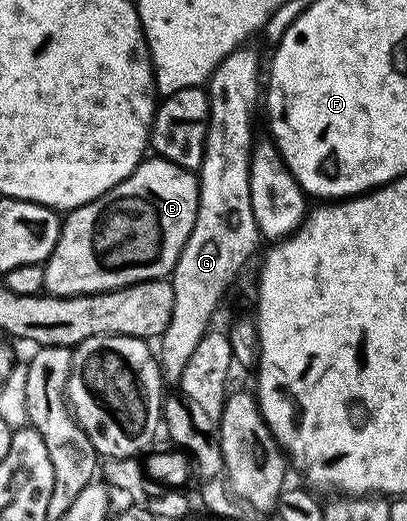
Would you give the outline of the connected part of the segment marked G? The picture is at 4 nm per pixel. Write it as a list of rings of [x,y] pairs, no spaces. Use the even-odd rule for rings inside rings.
[[[253,46],[238,47],[220,65],[216,65],[210,74],[208,94],[210,96],[210,116],[208,117],[208,133],[204,145],[202,165],[198,168],[198,212],[196,225],[192,225],[192,233],[176,261],[173,271],[168,278],[172,285],[172,321],[168,321],[168,329],[156,343],[156,358],[158,369],[167,384],[178,385],[181,374],[188,364],[192,353],[206,333],[211,330],[210,322],[230,287],[230,282],[242,271],[242,266],[254,255],[258,247],[260,232],[256,217],[252,211],[252,197],[249,195],[250,155],[254,151],[256,135],[254,135],[254,110],[260,107],[260,83],[258,74],[263,74],[264,67],[258,64],[258,55]]]

